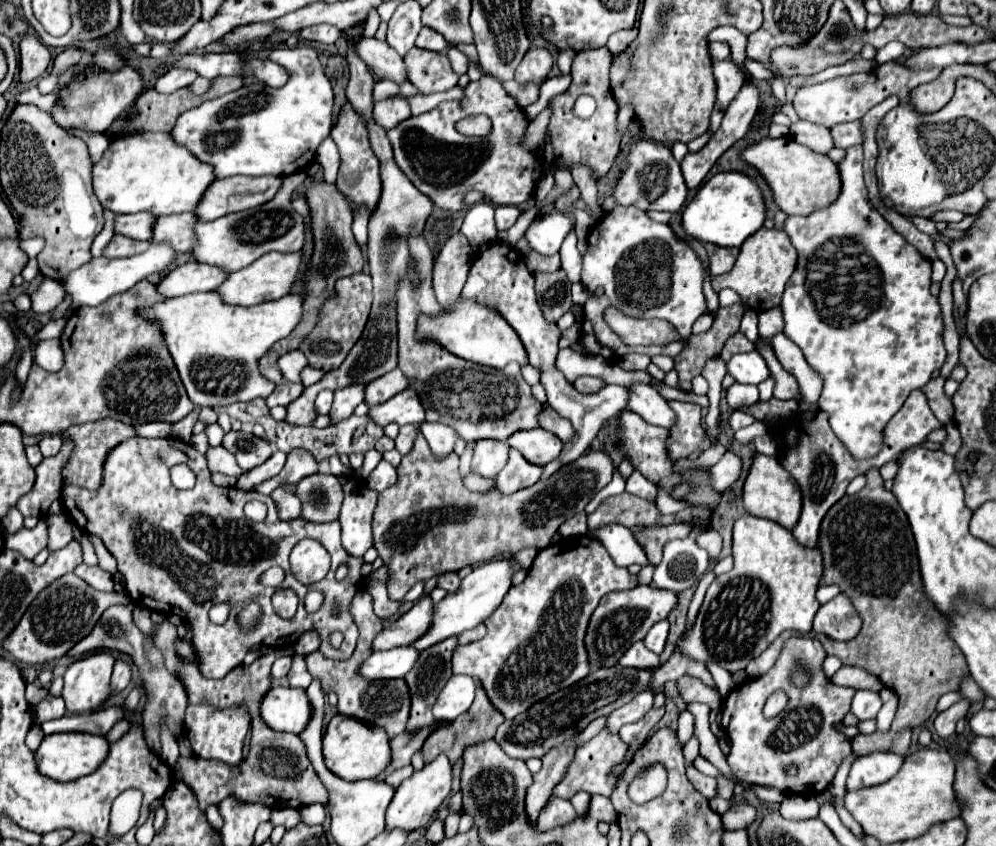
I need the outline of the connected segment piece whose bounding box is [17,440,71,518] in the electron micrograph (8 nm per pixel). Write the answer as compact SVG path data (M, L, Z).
M63 442L61 452L57 456L45 458L37 468L37 480L31 490L31 494L25 494L19 502L17 508L21 510L23 516L37 516L41 518L47 515L53 500L61 496L61 484L63 484L63 462L67 462L67 454L71 454L71 442Z

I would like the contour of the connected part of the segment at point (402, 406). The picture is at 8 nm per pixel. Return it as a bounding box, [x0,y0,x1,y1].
[367,390,425,426]

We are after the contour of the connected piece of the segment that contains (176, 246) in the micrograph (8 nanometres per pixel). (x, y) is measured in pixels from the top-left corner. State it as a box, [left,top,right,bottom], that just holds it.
[151,212,197,256]

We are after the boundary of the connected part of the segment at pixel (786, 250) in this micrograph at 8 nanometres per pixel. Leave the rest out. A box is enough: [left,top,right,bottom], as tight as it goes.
[711,228,797,312]

